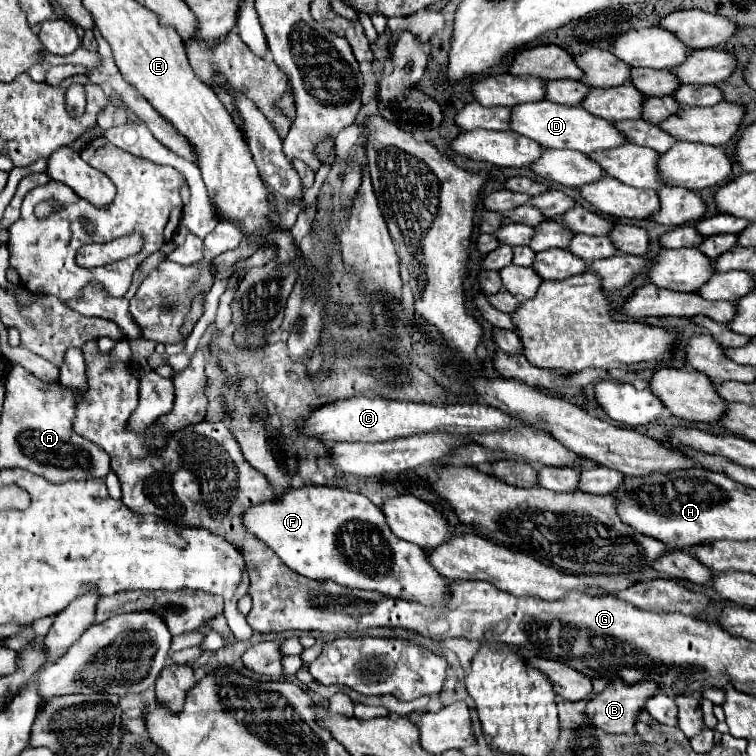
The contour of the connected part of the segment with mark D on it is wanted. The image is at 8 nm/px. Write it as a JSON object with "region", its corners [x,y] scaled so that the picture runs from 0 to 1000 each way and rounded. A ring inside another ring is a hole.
{"region":[[[710,132],[710,135],[679,140],[673,172],[708,185],[718,196],[753,196],[753,198],[763,198],[771,204],[813,196],[816,190],[829,188],[827,183],[821,183],[821,175],[816,175],[816,169],[811,169],[811,161],[790,159],[790,153],[774,148],[769,140],[742,140],[742,138],[731,138],[726,132]]]}

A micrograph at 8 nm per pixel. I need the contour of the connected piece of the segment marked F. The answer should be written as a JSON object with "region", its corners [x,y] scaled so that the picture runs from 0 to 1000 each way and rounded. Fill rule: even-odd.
{"region":[[[435,643],[385,646],[369,661],[332,669],[321,688],[329,704],[403,765],[443,767],[562,802],[583,802],[594,791],[594,767],[573,751],[565,730],[546,717],[525,714],[504,672],[480,653]]]}

